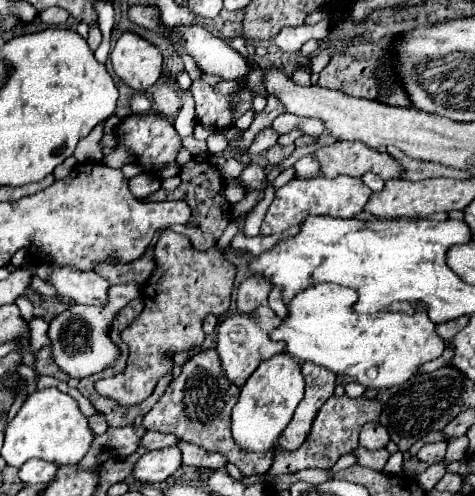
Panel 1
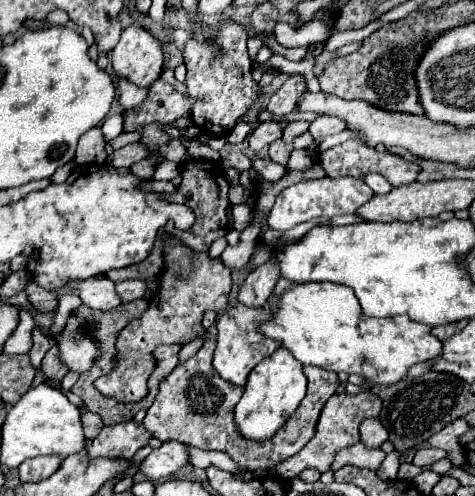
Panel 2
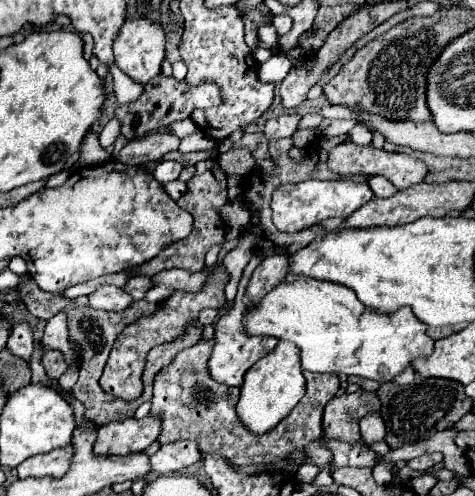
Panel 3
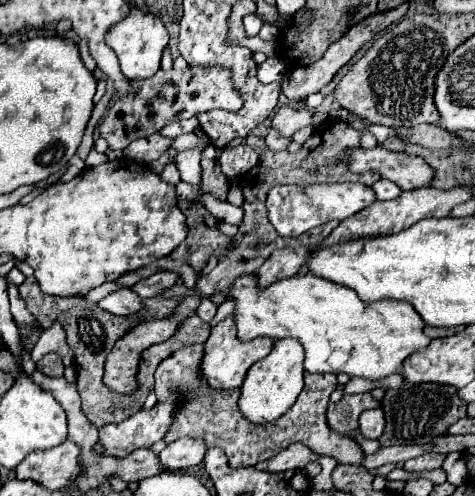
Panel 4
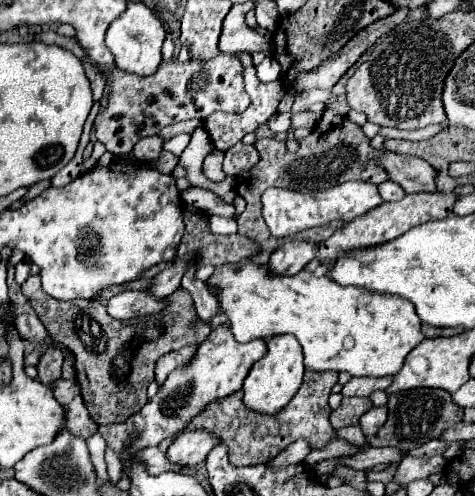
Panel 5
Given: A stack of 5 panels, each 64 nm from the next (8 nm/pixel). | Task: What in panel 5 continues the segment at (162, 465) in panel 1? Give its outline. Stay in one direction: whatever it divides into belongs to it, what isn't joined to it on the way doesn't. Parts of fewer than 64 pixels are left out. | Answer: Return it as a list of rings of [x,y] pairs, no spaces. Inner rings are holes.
[[[192,430],[180,434],[166,454],[174,464],[182,464],[184,468],[196,468],[206,460],[208,452],[218,444],[220,444],[218,436],[204,430]]]

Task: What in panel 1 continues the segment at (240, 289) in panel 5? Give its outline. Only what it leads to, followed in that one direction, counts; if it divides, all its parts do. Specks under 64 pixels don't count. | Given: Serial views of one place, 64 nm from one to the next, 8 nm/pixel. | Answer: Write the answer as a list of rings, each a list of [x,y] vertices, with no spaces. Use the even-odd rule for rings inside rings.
[[[314,284],[306,288],[288,304],[288,318],[272,332],[272,340],[284,340],[288,352],[300,362],[314,362],[332,370],[334,374],[346,374],[356,378],[366,388],[392,388],[412,378],[428,360],[438,358],[446,344],[436,334],[436,326],[424,312],[414,316],[402,312],[378,312],[372,316],[360,316],[352,312],[352,288],[338,284]],[[376,368],[378,376],[368,378],[366,370]]]

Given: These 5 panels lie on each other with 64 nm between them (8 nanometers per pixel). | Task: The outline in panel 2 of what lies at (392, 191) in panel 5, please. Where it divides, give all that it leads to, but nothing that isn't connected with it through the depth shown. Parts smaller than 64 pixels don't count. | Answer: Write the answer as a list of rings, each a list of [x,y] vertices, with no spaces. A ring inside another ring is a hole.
[[[368,174],[366,176],[366,184],[374,190],[374,194],[388,194],[392,190],[392,186],[388,184],[388,180],[384,180],[378,174]]]

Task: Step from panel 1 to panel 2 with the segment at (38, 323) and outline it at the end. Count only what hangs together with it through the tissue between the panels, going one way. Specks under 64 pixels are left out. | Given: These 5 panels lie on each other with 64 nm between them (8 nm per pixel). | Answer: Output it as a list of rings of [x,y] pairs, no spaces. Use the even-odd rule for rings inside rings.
[[[34,328],[32,342],[34,342],[34,346],[32,346],[32,350],[30,350],[30,360],[32,360],[32,366],[34,366],[36,370],[40,370],[40,362],[42,362],[42,358],[44,358],[44,354],[54,346],[54,342],[52,342],[44,332],[40,332],[40,328]]]

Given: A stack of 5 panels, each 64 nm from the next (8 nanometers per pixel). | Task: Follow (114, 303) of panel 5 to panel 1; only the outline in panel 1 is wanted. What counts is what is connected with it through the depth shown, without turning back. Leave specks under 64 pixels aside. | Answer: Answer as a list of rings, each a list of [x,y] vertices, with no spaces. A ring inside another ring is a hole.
[[[56,268],[52,270],[50,284],[58,290],[58,294],[64,294],[78,304],[92,304],[92,306],[104,306],[108,304],[108,280],[100,278],[96,272],[78,272],[72,268]]]

